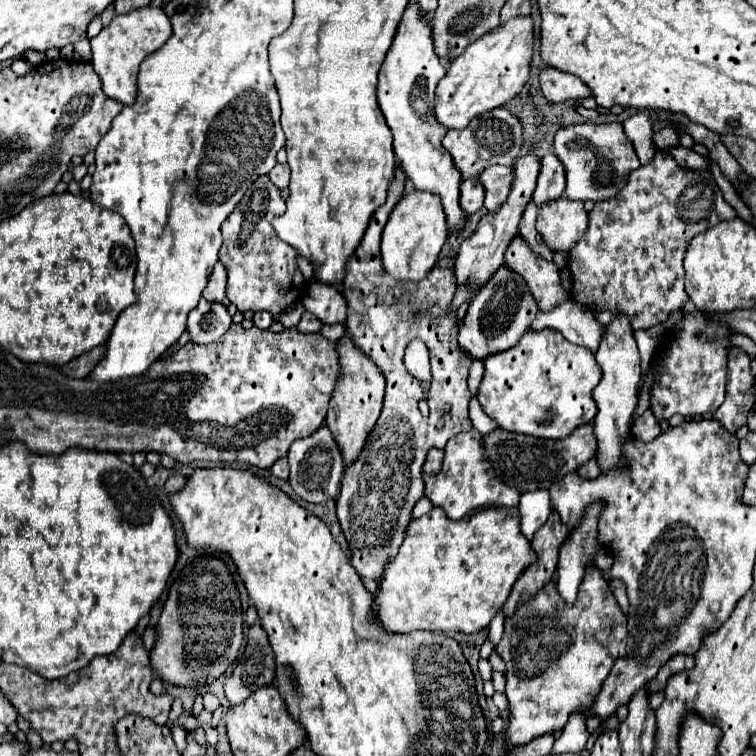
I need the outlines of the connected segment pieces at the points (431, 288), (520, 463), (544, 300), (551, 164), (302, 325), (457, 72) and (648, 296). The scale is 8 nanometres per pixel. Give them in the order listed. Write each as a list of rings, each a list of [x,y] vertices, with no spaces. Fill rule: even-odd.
[[[397,171],[387,193],[387,203],[375,211],[365,237],[361,239],[361,245],[347,261],[347,275],[341,287],[349,305],[349,337],[355,347],[359,347],[381,369],[387,381],[381,417],[371,429],[367,443],[357,457],[357,463],[345,471],[341,481],[341,495],[337,499],[337,519],[349,541],[351,565],[361,577],[373,581],[379,581],[389,561],[395,559],[403,543],[405,529],[411,521],[413,505],[423,497],[425,485],[421,469],[429,449],[443,449],[453,435],[471,431],[473,427],[469,419],[469,401],[473,393],[467,385],[471,359],[465,355],[465,351],[461,351],[457,343],[461,325],[457,311],[443,313],[437,319],[425,317],[429,303],[437,303],[439,307],[449,309],[457,291],[455,273],[451,269],[433,267],[421,283],[411,283],[389,277],[381,267],[381,231],[391,209],[403,195],[403,185],[405,175],[403,171]],[[413,339],[421,339],[431,351],[433,377],[429,387],[423,387],[423,381],[415,379],[403,363],[405,349]],[[421,403],[427,403],[429,413],[421,411]]]
[[[591,423],[577,427],[577,431],[573,431],[565,439],[537,439],[531,435],[511,433],[497,427],[495,431],[483,437],[483,449],[487,459],[495,467],[495,475],[503,479],[505,485],[517,487],[517,491],[527,493],[537,489],[549,489],[557,479],[587,463],[597,449],[597,441]]]
[[[515,237],[511,241],[505,251],[505,265],[527,281],[541,311],[549,311],[549,307],[557,307],[557,303],[571,297],[559,281],[559,267],[535,255],[523,237]]]
[[[551,153],[541,159],[541,171],[537,179],[537,189],[533,193],[533,203],[537,207],[559,199],[565,191],[565,169],[561,161]]]
[[[309,311],[303,313],[303,317],[301,317],[299,325],[297,325],[297,329],[303,331],[303,333],[315,333],[315,331],[321,331],[321,327],[323,327],[323,323]]]
[[[531,17],[511,19],[491,33],[469,45],[447,69],[435,93],[435,119],[447,131],[465,129],[471,119],[501,107],[513,99],[529,77],[529,63],[533,51],[533,21]]]
[[[657,149],[655,157],[647,165],[631,171],[627,185],[613,199],[595,203],[589,213],[587,233],[569,253],[569,269],[573,275],[571,295],[593,313],[609,309],[627,315],[633,329],[655,327],[667,321],[667,317],[689,299],[683,281],[683,255],[689,241],[697,233],[735,217],[737,211],[723,199],[723,193],[709,171],[689,171],[687,167],[677,165],[673,155]]]

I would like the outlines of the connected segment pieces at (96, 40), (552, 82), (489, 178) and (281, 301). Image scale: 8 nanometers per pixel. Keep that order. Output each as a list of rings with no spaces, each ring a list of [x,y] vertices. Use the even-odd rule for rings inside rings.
[[[145,7],[131,11],[127,15],[117,15],[107,27],[101,29],[99,35],[91,37],[91,49],[93,49],[93,67],[95,73],[101,77],[103,91],[111,99],[123,103],[123,105],[133,105],[137,101],[137,75],[139,75],[139,65],[145,57],[153,55],[157,49],[161,49],[169,37],[171,37],[171,23],[169,17],[163,13],[159,7]]]
[[[553,67],[541,69],[539,83],[541,83],[541,93],[551,103],[561,103],[561,101],[569,101],[569,99],[583,99],[583,95],[591,97],[589,87],[579,77],[563,73]]]
[[[487,167],[481,175],[477,175],[477,179],[485,189],[485,207],[489,211],[497,211],[511,191],[513,167]]]
[[[261,175],[245,193],[239,207],[235,207],[235,211],[221,225],[223,245],[219,251],[219,261],[227,267],[227,297],[241,313],[271,311],[277,315],[291,303],[299,301],[301,289],[305,291],[305,277],[295,263],[297,251],[281,241],[271,225],[271,221],[283,213],[285,201],[281,199],[279,189],[267,175]]]

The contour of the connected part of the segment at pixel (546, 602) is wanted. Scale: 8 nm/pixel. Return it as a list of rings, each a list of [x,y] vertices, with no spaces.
[[[599,569],[587,571],[587,577],[579,587],[579,597],[575,605],[565,605],[563,601],[559,601],[557,595],[549,595],[547,583],[535,597],[531,597],[525,605],[517,607],[517,613],[511,619],[505,619],[505,635],[495,651],[507,665],[505,695],[509,699],[511,717],[507,723],[505,741],[509,749],[529,743],[531,739],[547,735],[555,729],[563,729],[569,713],[579,711],[581,707],[589,707],[593,703],[615,659],[625,657],[621,655],[621,645],[627,635],[625,625],[627,617],[621,611],[613,591],[609,589],[609,583],[605,581]]]

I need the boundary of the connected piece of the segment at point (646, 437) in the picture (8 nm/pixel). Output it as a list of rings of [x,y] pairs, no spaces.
[[[647,409],[641,417],[633,423],[633,435],[639,441],[651,441],[659,435],[659,421],[651,415],[651,409]]]

